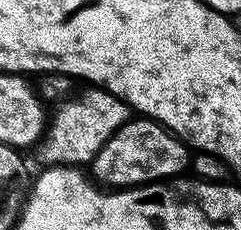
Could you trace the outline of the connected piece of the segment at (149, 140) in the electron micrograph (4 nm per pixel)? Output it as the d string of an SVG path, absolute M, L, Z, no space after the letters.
M129 118L122 127L114 130L106 146L98 150L90 165L90 175L105 189L119 190L154 184L157 180L180 178L189 171L189 168L190 149L183 140L178 139L157 120Z

